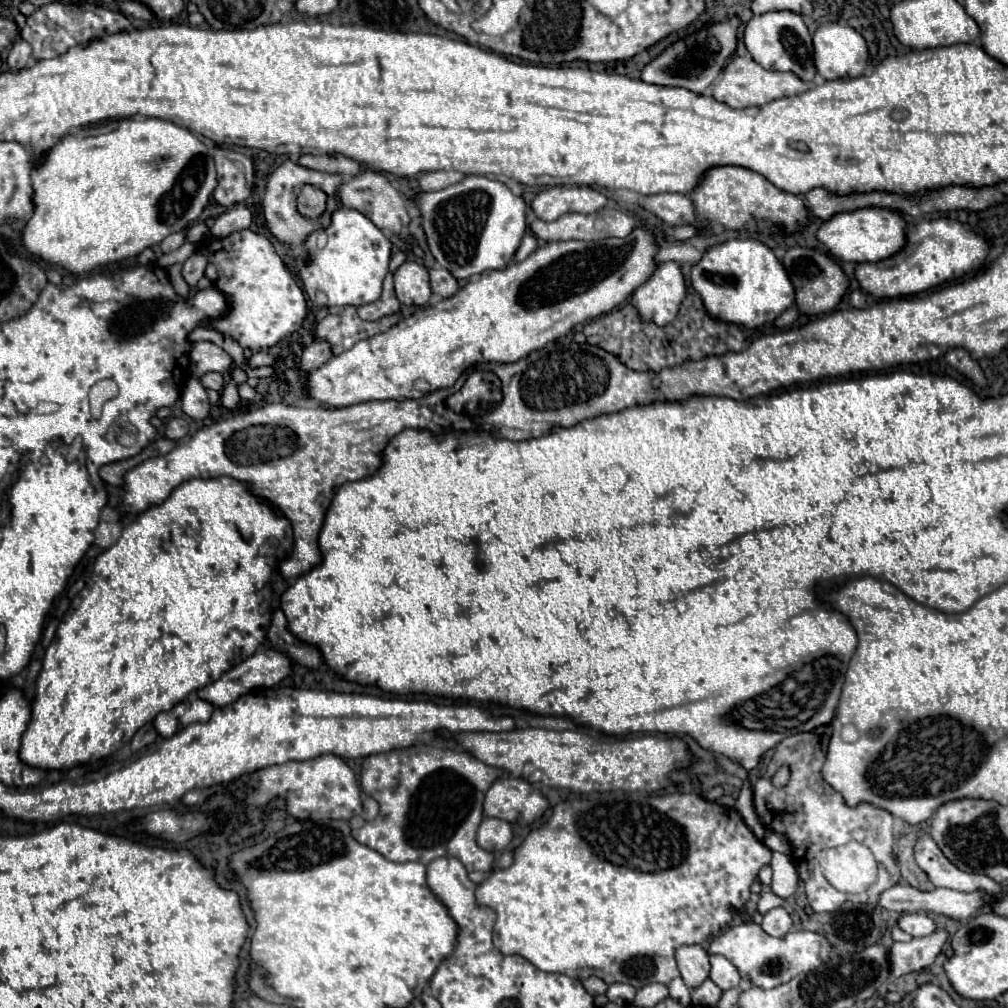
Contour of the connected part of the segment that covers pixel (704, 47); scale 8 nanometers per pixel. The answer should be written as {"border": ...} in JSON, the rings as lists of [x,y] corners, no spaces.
{"border":[[[732,17],[730,21],[706,25],[700,31],[694,31],[686,35],[684,39],[676,41],[670,49],[666,49],[660,57],[650,61],[644,71],[640,73],[640,79],[654,85],[668,85],[668,87],[684,87],[694,93],[704,93],[706,87],[720,75],[722,67],[730,59],[736,47],[736,29],[740,21],[738,17]]]}

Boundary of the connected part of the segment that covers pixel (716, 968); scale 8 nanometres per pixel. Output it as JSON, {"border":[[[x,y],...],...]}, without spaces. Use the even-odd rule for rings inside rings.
{"border":[[[712,955],[710,957],[710,979],[720,987],[720,989],[732,989],[732,987],[738,987],[740,983],[740,973],[738,969],[722,955]]]}

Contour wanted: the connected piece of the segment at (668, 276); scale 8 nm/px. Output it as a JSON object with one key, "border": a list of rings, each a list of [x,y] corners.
{"border":[[[666,261],[660,263],[654,275],[634,291],[632,305],[636,307],[642,321],[664,327],[678,315],[684,295],[686,285],[678,263]]]}

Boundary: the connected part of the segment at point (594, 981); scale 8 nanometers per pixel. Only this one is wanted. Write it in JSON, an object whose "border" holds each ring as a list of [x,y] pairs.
{"border":[[[588,977],[582,981],[582,985],[586,987],[586,991],[590,991],[590,995],[600,995],[600,993],[606,993],[608,989],[608,985],[598,977]]]}

